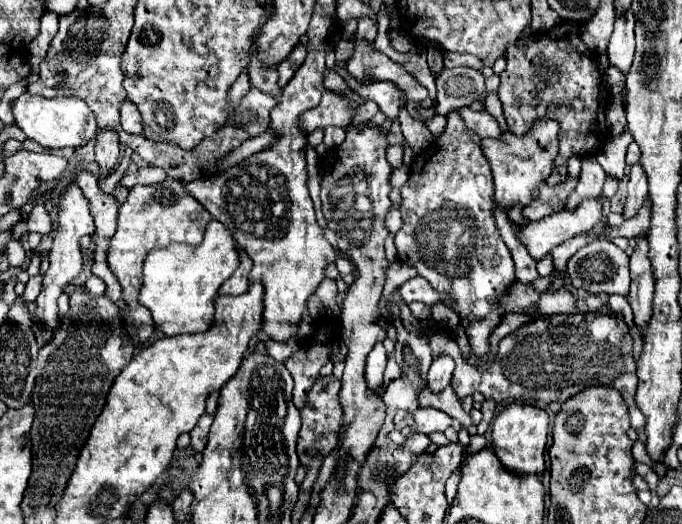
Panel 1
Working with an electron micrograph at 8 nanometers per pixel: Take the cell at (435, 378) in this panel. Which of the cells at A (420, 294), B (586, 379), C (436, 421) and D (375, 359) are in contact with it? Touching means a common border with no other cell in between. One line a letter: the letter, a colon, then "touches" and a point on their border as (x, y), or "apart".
A: apart
B: touches (451, 359)
C: apart
D: apart

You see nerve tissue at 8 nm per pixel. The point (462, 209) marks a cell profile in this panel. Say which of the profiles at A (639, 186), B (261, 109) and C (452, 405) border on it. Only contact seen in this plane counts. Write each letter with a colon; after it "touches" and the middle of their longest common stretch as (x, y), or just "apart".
A: apart
B: apart
C: apart

